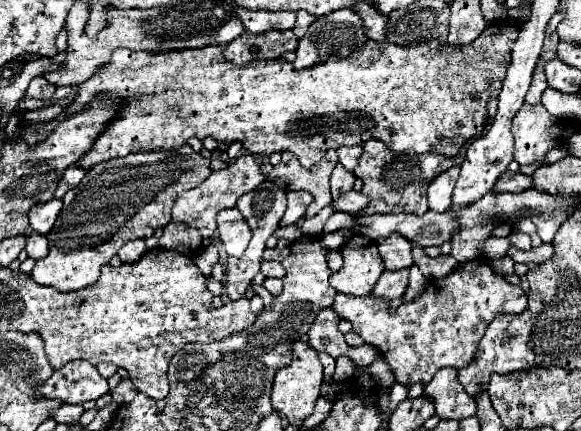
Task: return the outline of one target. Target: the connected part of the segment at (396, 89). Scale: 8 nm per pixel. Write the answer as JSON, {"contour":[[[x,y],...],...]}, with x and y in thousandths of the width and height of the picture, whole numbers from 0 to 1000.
{"contour":[[[849,51],[838,70],[807,107],[773,107],[756,93],[742,93],[718,107],[676,107],[649,102],[635,88],[621,111],[594,135],[559,135],[532,162],[508,162],[494,139],[439,139],[418,153],[387,144],[377,107],[356,111],[325,111],[291,116],[291,121],[225,121],[219,111],[201,111],[194,121],[191,148],[177,153],[160,181],[143,190],[136,223],[112,251],[112,260],[74,292],[43,292],[36,316],[50,334],[74,325],[98,283],[108,283],[126,260],[139,255],[160,227],[170,223],[208,223],[215,246],[205,260],[184,302],[164,325],[160,348],[150,353],[133,381],[146,394],[160,390],[170,376],[194,371],[201,362],[219,362],[222,353],[239,348],[301,348],[305,339],[322,334],[329,316],[339,320],[370,320],[380,334],[415,329],[432,357],[463,362],[470,353],[504,353],[518,385],[539,385],[552,371],[552,348],[583,343],[583,339],[621,339],[632,325],[645,320],[663,329],[670,348],[697,353],[714,348],[718,357],[752,353],[762,362],[787,362],[793,339],[838,302],[838,237],[855,227],[873,153],[880,144],[880,111],[890,93],[893,56],[880,51]]]}

